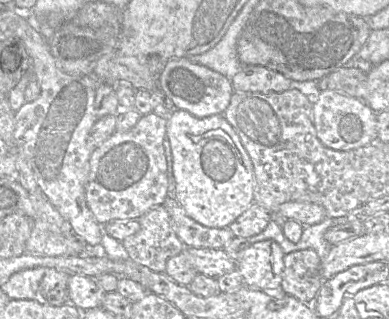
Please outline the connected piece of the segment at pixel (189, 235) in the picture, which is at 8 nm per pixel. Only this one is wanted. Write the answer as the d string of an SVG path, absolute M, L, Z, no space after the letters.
M169 195L166 198L163 206L170 216L174 232L185 247L193 247L197 249L223 249L227 243L235 237L228 227L208 228L191 219L173 195Z

